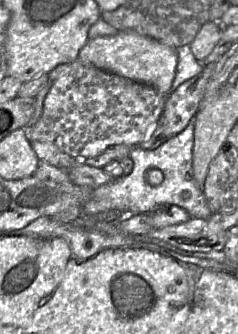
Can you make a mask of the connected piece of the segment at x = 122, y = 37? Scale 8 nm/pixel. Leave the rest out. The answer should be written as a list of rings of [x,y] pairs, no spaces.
[[[119,31],[114,36],[100,36],[89,40],[79,51],[77,59],[83,64],[149,85],[163,95],[172,92],[178,60],[175,48],[132,31]]]

